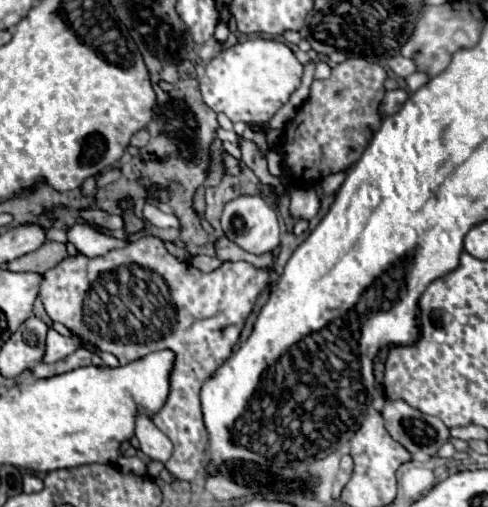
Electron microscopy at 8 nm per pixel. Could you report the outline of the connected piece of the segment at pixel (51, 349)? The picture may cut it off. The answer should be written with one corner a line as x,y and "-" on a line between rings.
48,330
46,336
46,352
44,352
44,362
54,364
66,356
70,356
76,350
76,342
72,338
66,338
54,330

